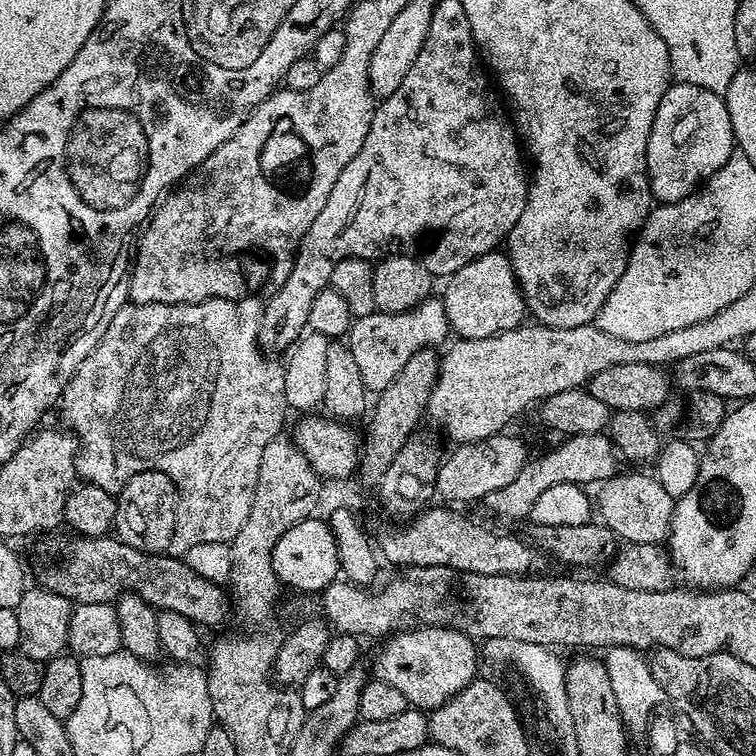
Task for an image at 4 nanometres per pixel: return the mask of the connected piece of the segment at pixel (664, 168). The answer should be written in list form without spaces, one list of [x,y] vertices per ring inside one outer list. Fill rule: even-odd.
[[[673,83],[662,102],[658,102],[646,146],[648,185],[653,201],[673,204],[691,196],[705,180],[726,166],[735,148],[736,135],[732,133],[723,95],[697,84]]]

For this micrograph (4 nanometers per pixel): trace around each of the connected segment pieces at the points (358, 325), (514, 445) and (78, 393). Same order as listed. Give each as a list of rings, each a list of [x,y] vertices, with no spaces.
[[[429,298],[408,312],[374,311],[369,316],[359,317],[347,333],[346,343],[353,352],[365,389],[379,394],[394,382],[394,378],[398,378],[402,366],[410,362],[419,348],[439,345],[439,340],[449,332],[443,299]]]
[[[497,434],[469,444],[456,444],[453,452],[441,459],[437,470],[434,488],[440,491],[440,496],[444,499],[441,501],[451,502],[453,505],[468,504],[471,500],[483,501],[491,492],[510,486],[510,482],[518,478],[518,470],[522,470],[522,466],[528,463],[530,451],[518,437],[508,435]]]
[[[247,299],[203,300],[197,304],[123,304],[118,314],[110,318],[106,334],[102,334],[98,346],[94,346],[82,366],[78,366],[58,401],[60,416],[64,419],[63,427],[72,433],[78,445],[77,473],[87,483],[116,494],[126,482],[130,482],[130,478],[134,478],[134,474],[146,470],[158,470],[172,479],[176,487],[176,525],[174,538],[170,538],[167,550],[169,556],[184,558],[192,547],[202,546],[204,543],[228,544],[236,537],[254,502],[254,490],[258,486],[258,466],[262,466],[262,450],[266,450],[267,444],[275,436],[281,435],[283,429],[280,427],[284,424],[284,412],[286,413],[284,369],[281,361],[276,361],[279,359],[269,358],[256,343],[262,304],[259,299]]]

